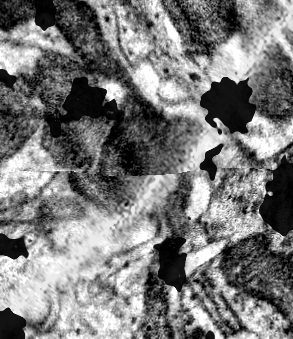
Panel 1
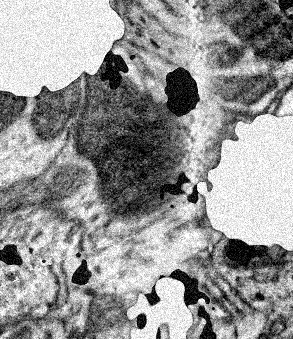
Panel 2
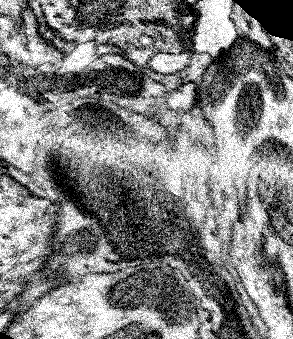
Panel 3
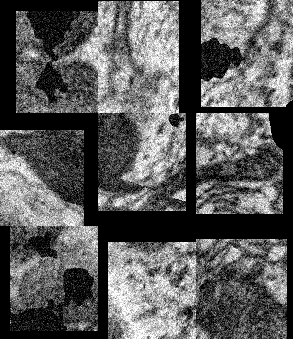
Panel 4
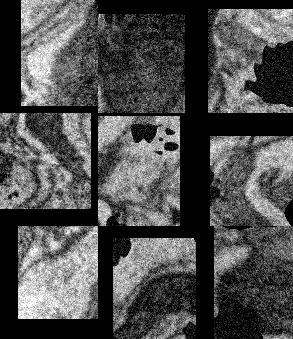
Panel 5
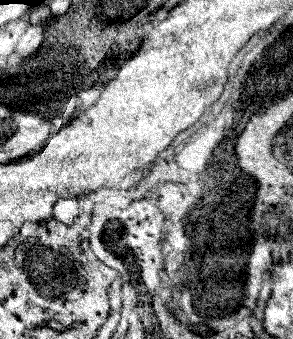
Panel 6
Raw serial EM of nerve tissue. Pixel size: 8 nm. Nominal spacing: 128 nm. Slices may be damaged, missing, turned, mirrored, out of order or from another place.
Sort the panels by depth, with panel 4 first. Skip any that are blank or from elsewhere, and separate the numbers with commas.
4, 1, 2, 3, 5, 6

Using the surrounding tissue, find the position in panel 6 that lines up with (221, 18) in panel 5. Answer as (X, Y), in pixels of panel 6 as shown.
(258, 204)

